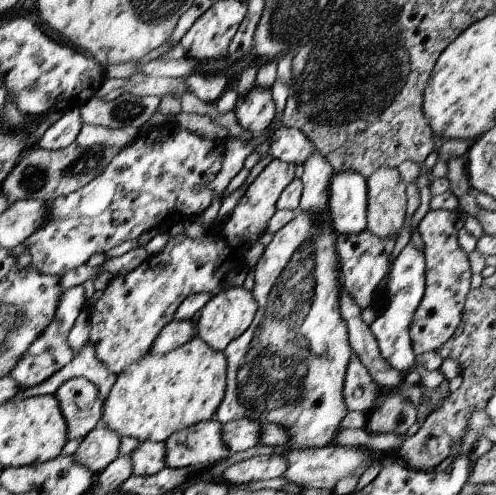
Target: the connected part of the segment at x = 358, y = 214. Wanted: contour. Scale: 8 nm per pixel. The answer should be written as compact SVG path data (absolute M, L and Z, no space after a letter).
M338 172L331 180L329 213L338 234L360 234L367 229L367 179L358 172Z

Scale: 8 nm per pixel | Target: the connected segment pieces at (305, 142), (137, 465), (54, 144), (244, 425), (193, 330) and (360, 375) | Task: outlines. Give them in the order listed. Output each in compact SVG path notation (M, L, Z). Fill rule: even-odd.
M280 126L270 138L269 153L274 159L290 164L304 164L316 152L316 146L298 128Z
M138 442L138 448L130 454L132 474L150 476L158 474L167 466L167 445L164 442Z
M79 109L65 111L63 116L51 124L37 143L44 150L59 151L68 148L79 138L82 130L82 113Z
M232 420L222 426L222 440L229 448L232 455L240 450L248 450L259 444L262 424L255 420Z
M174 319L163 328L163 332L156 339L149 354L152 356L166 354L196 337L198 337L198 326L194 322Z
M353 352L346 369L343 388L344 404L348 411L360 410L360 412L369 414L374 409L374 402L380 391L376 381Z

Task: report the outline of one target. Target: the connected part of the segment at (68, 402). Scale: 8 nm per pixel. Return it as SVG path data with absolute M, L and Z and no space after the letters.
M87 378L67 380L56 390L68 425L68 440L86 438L103 418L102 396Z

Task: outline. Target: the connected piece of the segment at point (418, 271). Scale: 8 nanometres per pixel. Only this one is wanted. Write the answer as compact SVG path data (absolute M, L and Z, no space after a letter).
M408 242L402 248L402 252L392 262L389 270L388 282L386 282L388 304L382 314L369 326L376 342L378 342L381 353L389 361L390 366L403 375L414 369L416 364L417 356L412 348L410 330L414 312L425 296L425 256L422 250L416 248L412 242Z

